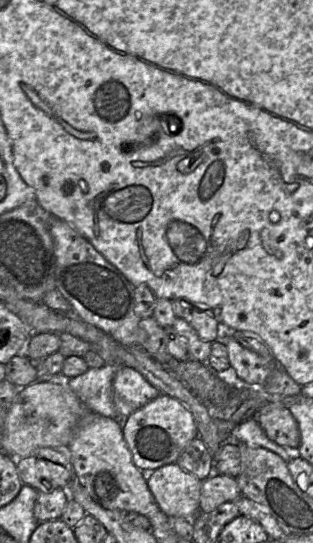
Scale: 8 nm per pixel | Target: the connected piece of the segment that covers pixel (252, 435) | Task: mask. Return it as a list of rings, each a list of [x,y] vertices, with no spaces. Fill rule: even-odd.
[[[253,417],[237,424],[231,431],[230,439],[233,442],[244,443],[250,447],[267,449],[280,456],[287,463],[295,457],[295,453],[291,450],[271,441]]]

